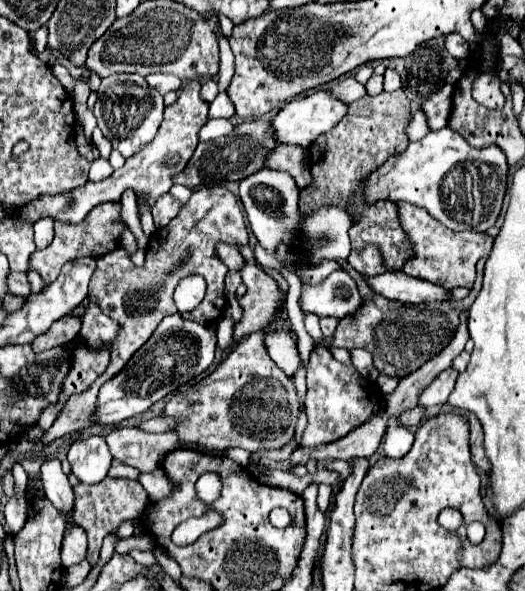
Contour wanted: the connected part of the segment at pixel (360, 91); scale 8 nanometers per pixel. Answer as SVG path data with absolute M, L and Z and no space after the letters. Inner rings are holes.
M350 75L350 77L346 77L344 81L332 85L332 87L328 89L328 93L330 93L330 95L336 95L336 99L340 99L342 103L352 103L352 101L364 97L364 95L366 95L366 89L364 89L362 83L358 83L358 81Z

